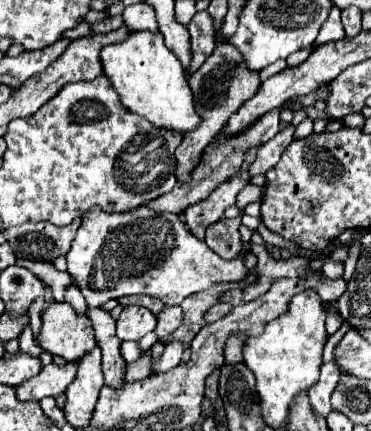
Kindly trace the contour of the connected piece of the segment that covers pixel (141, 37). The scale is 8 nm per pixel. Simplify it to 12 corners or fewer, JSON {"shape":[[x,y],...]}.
{"shape":[[161,34],[101,52],[123,106],[153,126],[199,126],[183,66]]}

